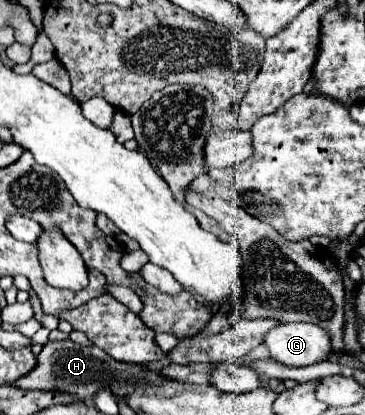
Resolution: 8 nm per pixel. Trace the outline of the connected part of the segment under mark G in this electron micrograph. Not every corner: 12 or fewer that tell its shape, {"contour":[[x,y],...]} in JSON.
{"contour":[[278,324],[266,334],[284,366],[326,360],[328,332],[316,324]]}

